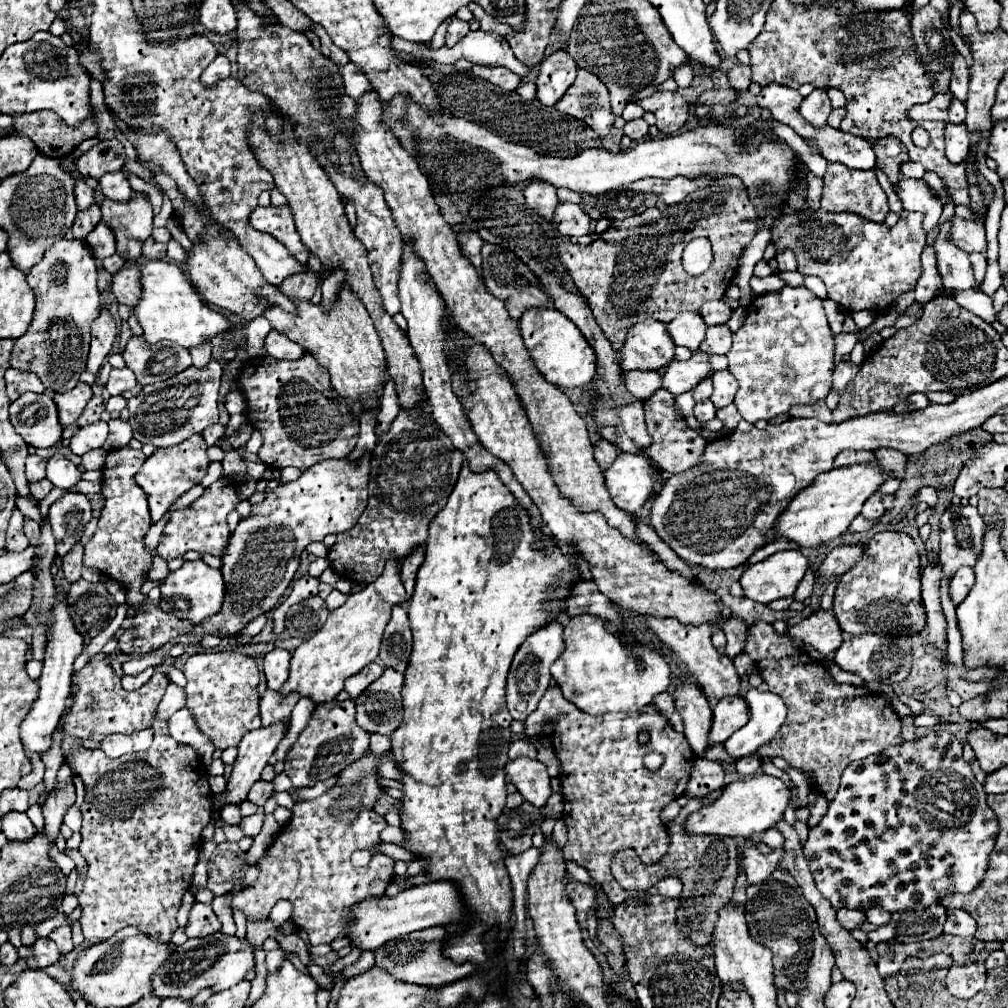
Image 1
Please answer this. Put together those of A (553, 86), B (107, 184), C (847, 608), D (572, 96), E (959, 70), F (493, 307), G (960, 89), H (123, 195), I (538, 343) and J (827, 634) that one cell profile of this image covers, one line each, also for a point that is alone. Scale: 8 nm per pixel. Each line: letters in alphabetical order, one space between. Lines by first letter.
A
B H
C
D
E G
F
I
J

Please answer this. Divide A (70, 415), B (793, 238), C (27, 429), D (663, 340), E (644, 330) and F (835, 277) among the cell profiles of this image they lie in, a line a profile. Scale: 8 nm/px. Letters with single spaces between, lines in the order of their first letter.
A
B F
C
D E

